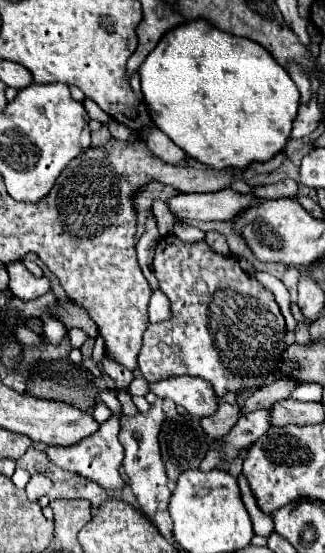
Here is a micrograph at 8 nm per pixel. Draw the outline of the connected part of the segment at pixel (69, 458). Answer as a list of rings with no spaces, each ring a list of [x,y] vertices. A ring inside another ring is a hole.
[[[116,390],[100,392],[99,400],[112,410],[112,418],[102,422],[98,432],[94,432],[88,438],[82,438],[78,444],[60,446],[60,448],[58,446],[46,446],[46,456],[48,456],[50,462],[60,466],[62,470],[76,472],[76,474],[80,474],[80,476],[84,476],[88,480],[94,480],[102,488],[120,488],[120,486],[124,486],[124,478],[118,474],[118,468],[120,468],[122,458],[124,458],[124,450],[120,448],[120,442],[118,442],[118,424],[120,424],[122,416],[122,407],[118,398],[116,398]]]

